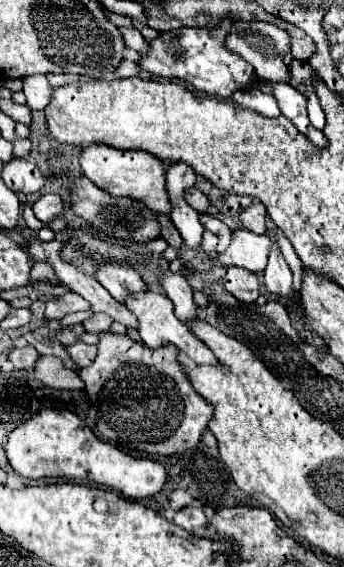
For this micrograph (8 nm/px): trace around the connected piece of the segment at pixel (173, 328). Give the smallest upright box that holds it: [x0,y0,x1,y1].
[124,291,216,365]

